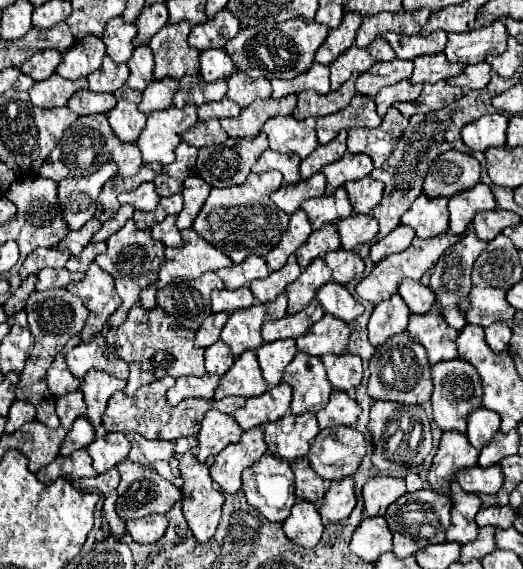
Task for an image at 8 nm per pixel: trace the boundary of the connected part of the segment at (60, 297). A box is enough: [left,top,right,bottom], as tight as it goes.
[16,288,88,428]

